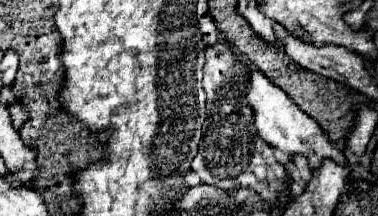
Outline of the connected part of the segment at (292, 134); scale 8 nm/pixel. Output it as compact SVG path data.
M251 71L249 77L249 89L247 89L247 101L255 111L255 125L259 131L259 137L263 137L263 141L267 141L271 147L277 147L289 155L303 155L309 161L309 167L315 171L319 169L321 161L331 159L339 165L345 165L345 155L341 149L335 147L335 143L331 143L327 139L327 135L319 129L319 123L309 117L307 113L303 113L285 91L281 91L279 87L275 87L263 73L259 71Z

